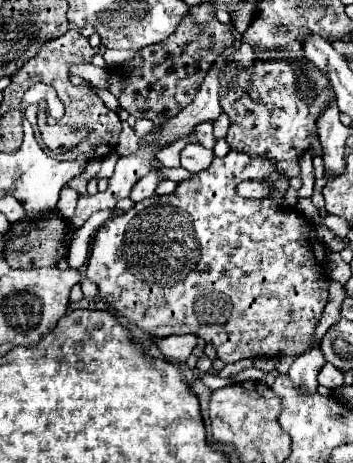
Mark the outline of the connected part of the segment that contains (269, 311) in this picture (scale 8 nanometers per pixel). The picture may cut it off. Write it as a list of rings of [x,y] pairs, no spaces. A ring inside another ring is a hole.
[[[229,151],[229,155],[225,155],[225,157],[215,157],[213,163],[209,165],[209,169],[205,169],[201,173],[195,173],[187,181],[181,181],[171,195],[149,197],[145,201],[135,203],[129,211],[119,213],[113,219],[109,219],[95,235],[95,241],[91,245],[91,257],[89,257],[89,263],[87,263],[85,277],[99,287],[99,297],[103,299],[103,303],[113,307],[119,315],[123,315],[125,319],[135,323],[137,329],[141,329],[143,333],[147,333],[153,339],[163,339],[163,337],[169,337],[169,335],[191,333],[195,337],[201,337],[205,343],[213,343],[213,347],[217,351],[217,357],[223,363],[235,363],[235,361],[245,359],[245,357],[261,357],[261,355],[265,355],[265,357],[301,355],[301,353],[307,351],[309,341],[311,341],[311,337],[315,333],[315,325],[317,325],[317,321],[319,321],[319,317],[323,313],[323,307],[327,303],[329,279],[323,273],[323,261],[325,261],[327,253],[325,253],[325,245],[315,239],[315,227],[311,225],[311,221],[307,221],[295,209],[281,207],[281,197],[283,197],[287,187],[289,187],[287,177],[277,173],[273,161],[269,161],[269,159],[249,157],[249,155],[241,153],[241,151]],[[249,179],[269,181],[271,187],[273,187],[271,197],[265,197],[265,199],[239,197],[235,193],[235,187],[241,181],[249,181]]]

